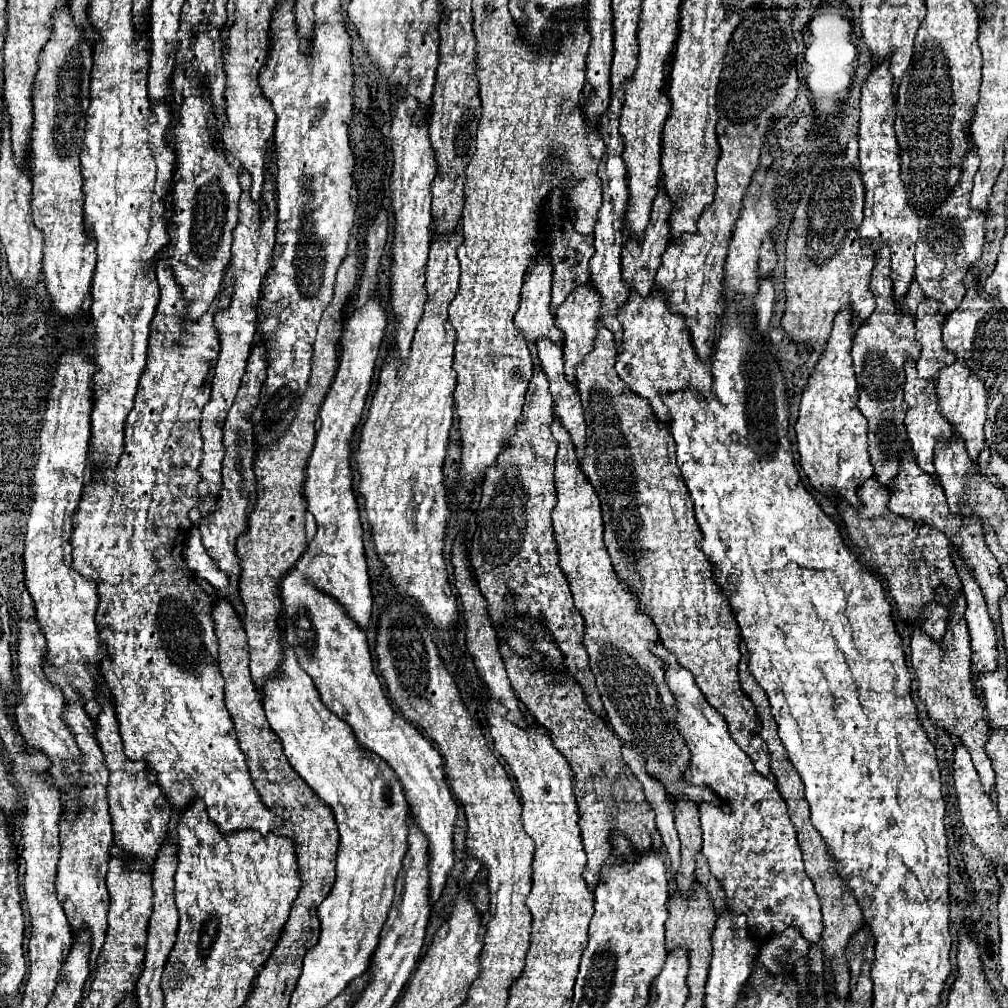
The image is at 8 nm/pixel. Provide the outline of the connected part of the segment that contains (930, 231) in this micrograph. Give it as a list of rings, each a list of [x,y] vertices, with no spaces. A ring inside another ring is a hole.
[[[967,132],[971,148],[967,150],[967,158],[963,160],[963,176],[959,178],[959,184],[951,190],[951,196],[947,196],[945,204],[941,204],[935,212],[929,216],[923,216],[919,220],[919,240],[917,240],[917,254],[915,254],[915,280],[923,288],[925,296],[931,300],[937,300],[941,304],[943,314],[951,314],[959,302],[965,296],[963,278],[967,270],[981,258],[983,248],[983,212],[973,212],[969,198],[971,198],[971,186],[973,176],[979,168],[979,156],[975,152],[975,142],[971,140],[971,132]]]

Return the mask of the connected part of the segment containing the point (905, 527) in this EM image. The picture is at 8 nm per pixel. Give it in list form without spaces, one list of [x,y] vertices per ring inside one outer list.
[[[875,476],[859,486],[857,496],[861,508],[853,508],[843,498],[837,500],[837,510],[847,526],[851,542],[861,550],[861,558],[865,560],[867,568],[887,578],[889,594],[897,602],[899,614],[911,622],[921,618],[921,630],[933,640],[941,640],[947,628],[949,612],[935,602],[935,590],[941,582],[945,582],[951,596],[961,594],[961,582],[947,550],[947,536],[943,536],[943,532],[935,532],[935,528],[927,528],[927,524],[915,524],[899,514],[891,514],[887,508],[889,492],[879,488],[879,480],[875,480]]]

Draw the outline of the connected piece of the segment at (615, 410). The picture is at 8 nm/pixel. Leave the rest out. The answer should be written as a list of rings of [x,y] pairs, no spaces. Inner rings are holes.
[[[599,326],[595,336],[595,348],[583,358],[579,364],[575,378],[577,388],[581,394],[581,404],[585,410],[585,424],[587,424],[587,438],[585,438],[585,456],[581,460],[581,470],[593,484],[595,492],[601,500],[601,512],[605,522],[605,544],[613,562],[613,568],[621,582],[635,588],[639,600],[643,602],[645,612],[653,618],[659,638],[663,646],[675,654],[677,662],[687,668],[693,676],[697,686],[701,688],[705,700],[723,714],[727,720],[729,732],[739,748],[753,760],[755,770],[775,782],[773,774],[769,772],[769,750],[761,738],[761,722],[755,714],[753,702],[743,694],[739,678],[737,678],[737,664],[739,664],[739,626],[735,624],[735,616],[727,612],[727,596],[715,584],[715,574],[711,572],[711,564],[701,550],[701,530],[693,516],[693,500],[687,492],[685,480],[677,466],[675,458],[675,442],[667,422],[659,422],[655,412],[647,400],[639,394],[631,392],[627,384],[615,372],[615,340],[607,328]]]

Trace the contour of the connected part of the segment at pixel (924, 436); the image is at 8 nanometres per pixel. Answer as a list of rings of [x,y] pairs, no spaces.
[[[907,360],[905,374],[907,374],[907,382],[905,382],[905,390],[903,390],[903,402],[907,404],[907,416],[905,416],[907,436],[911,440],[913,454],[917,458],[919,468],[935,478],[933,448],[939,442],[947,442],[953,436],[951,434],[953,428],[951,428],[951,422],[947,422],[947,418],[939,412],[939,398],[937,398],[937,392],[935,392],[935,384],[927,384],[927,380],[919,380],[913,360]]]

